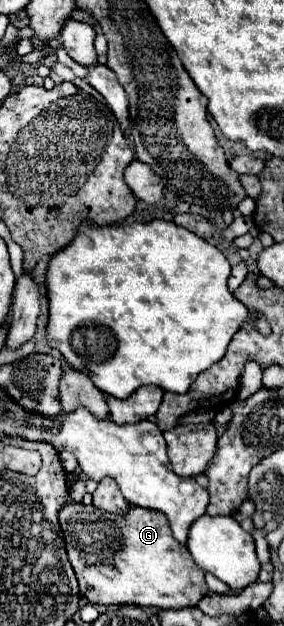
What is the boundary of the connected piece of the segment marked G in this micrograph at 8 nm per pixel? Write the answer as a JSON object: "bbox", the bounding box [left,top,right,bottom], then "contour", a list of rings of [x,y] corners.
{"bbox":[60,503,208,609],"contour":[[[68,503],[60,511],[60,525],[64,531],[68,559],[78,577],[80,595],[90,603],[186,609],[196,607],[198,601],[208,593],[204,571],[194,565],[188,549],[172,537],[168,517],[164,517],[164,513],[160,511],[130,507],[124,515],[112,515],[96,509],[94,505]]]}

